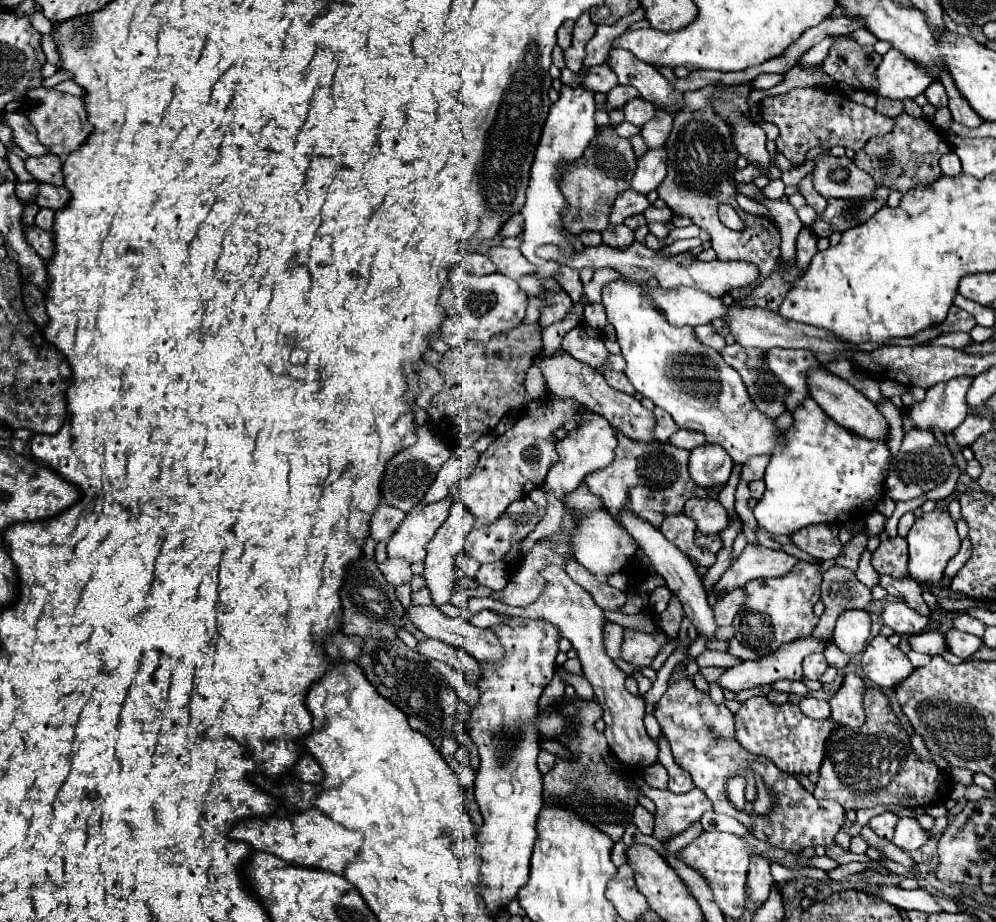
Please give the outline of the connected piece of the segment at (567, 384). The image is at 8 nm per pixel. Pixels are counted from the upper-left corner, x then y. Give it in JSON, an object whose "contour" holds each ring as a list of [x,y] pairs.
{"contour":[[[564,351],[558,355],[552,355],[552,357],[544,357],[544,359],[536,357],[534,363],[542,369],[546,385],[552,393],[556,393],[560,397],[572,397],[572,399],[580,401],[582,405],[586,405],[590,411],[604,415],[612,427],[616,427],[618,431],[624,431],[624,435],[632,437],[634,441],[640,441],[640,443],[654,441],[654,437],[652,437],[654,413],[650,409],[644,409],[640,405],[640,401],[634,399],[632,395],[618,391],[618,389],[612,389],[596,369],[588,367],[586,363],[576,361],[574,357],[570,357]]]}

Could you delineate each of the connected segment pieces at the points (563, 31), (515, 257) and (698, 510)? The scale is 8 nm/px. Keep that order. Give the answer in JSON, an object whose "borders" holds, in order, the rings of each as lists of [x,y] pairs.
{"borders":[[[[566,21],[558,29],[558,45],[560,45],[560,49],[568,49],[570,47],[570,43],[572,43],[572,27],[574,27],[574,21]]],[[[492,247],[488,257],[496,263],[498,273],[516,279],[520,273],[532,273],[532,265],[524,259],[524,255],[518,249],[506,249],[506,247]]],[[[692,497],[684,505],[684,513],[696,521],[696,527],[704,535],[720,533],[728,527],[726,509],[714,499],[698,499]]]]}

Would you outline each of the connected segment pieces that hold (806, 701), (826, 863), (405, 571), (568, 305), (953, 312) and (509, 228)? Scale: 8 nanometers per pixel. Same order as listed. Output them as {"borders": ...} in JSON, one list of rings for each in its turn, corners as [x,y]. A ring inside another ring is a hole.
{"borders":[[[[804,697],[800,701],[800,709],[804,715],[812,719],[828,719],[830,717],[830,705],[824,699],[814,699],[814,697]]],[[[826,855],[822,857],[814,856],[813,858],[810,859],[809,864],[812,867],[819,868],[825,871],[832,870],[839,866],[838,863],[836,863],[829,857],[826,857]]],[[[386,559],[386,561],[380,565],[380,571],[382,571],[384,577],[388,579],[388,583],[392,583],[394,587],[408,585],[408,583],[412,581],[410,565],[408,565],[406,561],[400,561],[400,559]]],[[[548,291],[544,295],[546,295],[548,305],[542,307],[542,315],[540,315],[540,321],[538,321],[542,329],[546,329],[548,325],[552,325],[556,321],[562,321],[572,309],[572,301],[570,301],[566,291],[558,291],[558,293]]],[[[954,305],[954,307],[950,309],[946,321],[940,325],[940,329],[942,329],[942,333],[950,333],[950,331],[966,331],[966,333],[968,333],[974,325],[976,325],[974,317],[972,317],[968,311],[958,309],[958,307]]],[[[518,213],[516,217],[504,225],[504,229],[502,229],[502,235],[504,235],[504,237],[516,237],[516,235],[520,235],[520,233],[522,233],[524,218],[520,213]],[[516,217],[518,217],[518,219],[516,219]]]]}

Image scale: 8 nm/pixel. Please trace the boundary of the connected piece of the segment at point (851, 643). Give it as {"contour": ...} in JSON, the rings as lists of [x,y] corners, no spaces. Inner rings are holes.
{"contour":[[[848,611],[838,617],[834,629],[834,643],[838,649],[856,659],[870,637],[870,615],[866,611]]]}

